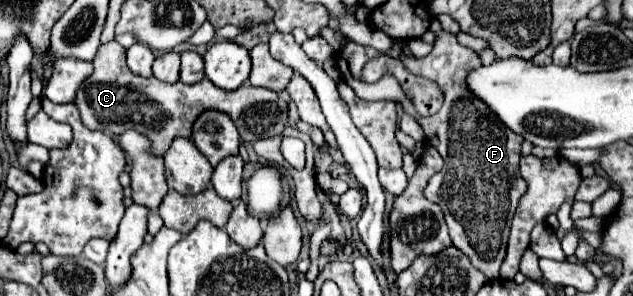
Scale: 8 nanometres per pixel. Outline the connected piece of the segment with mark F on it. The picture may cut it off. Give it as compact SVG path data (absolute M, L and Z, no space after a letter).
M432 18L432 30L436 34L436 44L434 44L432 54L424 58L414 58L404 52L402 40L394 40L394 46L386 54L398 56L410 72L424 76L440 86L444 94L444 104L442 104L442 110L438 110L436 114L428 118L418 116L412 102L408 100L408 96L402 92L400 84L392 76L390 76L390 82L374 82L374 84L366 84L358 78L360 76L358 68L362 68L362 64L366 64L370 58L380 56L380 52L374 48L348 42L342 48L342 52L338 52L342 80L356 92L356 96L364 100L398 100L398 104L402 104L402 110L414 116L414 120L422 126L426 140L446 160L444 162L446 166L438 174L434 174L428 186L424 188L424 198L440 204L440 208L444 210L452 244L462 254L466 254L472 266L478 268L488 280L498 280L498 270L506 256L510 222L512 222L518 198L526 192L524 180L516 180L516 200L510 200L524 138L510 132L510 128L506 128L486 108L486 104L482 104L476 96L470 96L470 92L466 92L466 84L462 84L462 80L466 78L466 72L480 66L478 54L462 46L454 34L444 32L436 18Z

